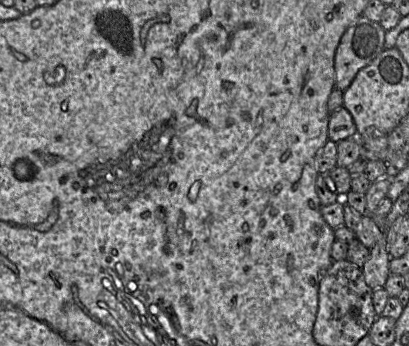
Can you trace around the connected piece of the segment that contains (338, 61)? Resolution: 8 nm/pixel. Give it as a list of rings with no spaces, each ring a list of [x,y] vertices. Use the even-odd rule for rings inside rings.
[[[359,17],[342,35],[334,57],[335,87],[345,91],[358,71],[383,50],[386,31],[379,22]]]

